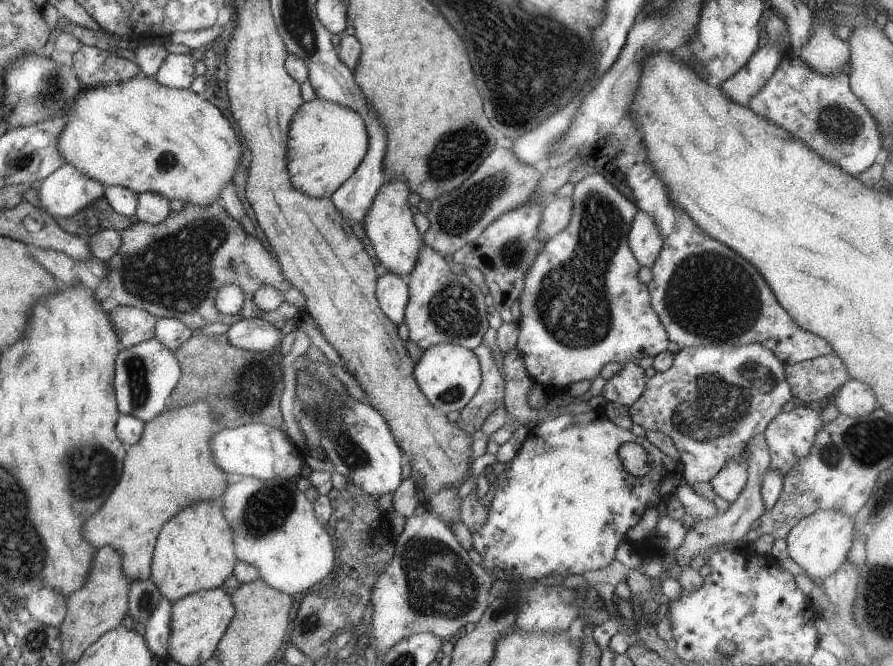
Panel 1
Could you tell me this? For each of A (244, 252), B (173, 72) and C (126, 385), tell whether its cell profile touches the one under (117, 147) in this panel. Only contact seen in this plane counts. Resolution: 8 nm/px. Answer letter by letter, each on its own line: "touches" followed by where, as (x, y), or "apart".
A: touches (202, 205)
B: touches (168, 86)
C: apart

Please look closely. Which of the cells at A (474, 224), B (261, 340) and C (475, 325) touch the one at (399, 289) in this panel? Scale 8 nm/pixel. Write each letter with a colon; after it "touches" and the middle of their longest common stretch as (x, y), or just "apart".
A: apart
B: apart
C: touches (407, 297)

